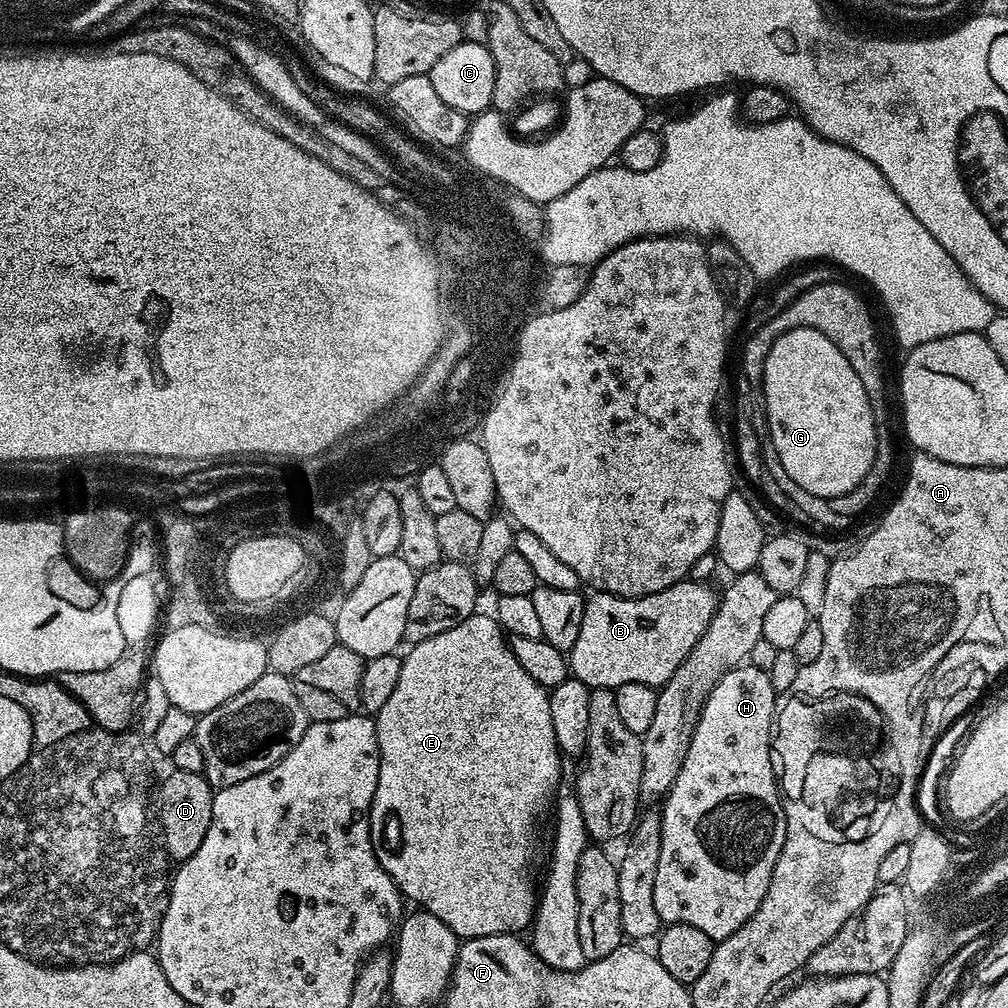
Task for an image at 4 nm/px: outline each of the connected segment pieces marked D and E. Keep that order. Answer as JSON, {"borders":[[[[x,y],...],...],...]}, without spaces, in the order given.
{"borders":[[[[175,770],[169,773],[164,785],[158,788],[158,827],[169,857],[183,862],[192,857],[198,846],[202,846],[202,838],[206,838],[206,830],[210,830],[214,789],[201,773]]],[[[474,614],[466,618],[466,622],[458,622],[450,626],[450,630],[442,630],[442,634],[434,634],[434,638],[426,638],[407,649],[408,656],[405,655],[402,659],[402,674],[398,674],[398,683],[394,686],[386,706],[382,706],[382,710],[374,716],[380,769],[378,786],[374,790],[368,815],[372,849],[396,887],[409,901],[412,899],[416,903],[413,905],[434,914],[434,918],[442,918],[442,922],[446,922],[446,926],[450,926],[450,930],[454,930],[454,934],[464,940],[503,932],[520,934],[523,933],[523,928],[525,931],[532,924],[538,903],[537,889],[532,889],[532,842],[536,819],[547,808],[549,811],[557,795],[556,787],[560,784],[560,760],[562,761],[560,747],[554,738],[554,721],[550,718],[549,689],[534,682],[534,678],[530,678],[526,670],[522,670],[499,622],[491,615],[480,615]]]]}

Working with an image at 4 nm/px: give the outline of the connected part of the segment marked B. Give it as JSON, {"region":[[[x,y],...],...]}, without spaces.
{"region":[[[685,578],[678,581],[674,586],[670,586],[666,590],[658,590],[654,594],[646,594],[645,596],[615,596],[609,592],[593,591],[591,595],[585,599],[584,613],[582,614],[582,631],[578,634],[578,642],[574,642],[570,653],[570,672],[575,679],[587,684],[589,689],[594,688],[610,688],[615,690],[618,686],[626,686],[626,682],[642,682],[653,686],[662,686],[674,674],[674,670],[678,670],[678,666],[682,666],[682,662],[688,659],[688,655],[694,650],[694,646],[702,638],[702,634],[706,634],[706,626],[710,626],[710,622],[716,613],[718,603],[717,589],[712,589],[713,585],[708,582],[701,582],[691,578]]]}

